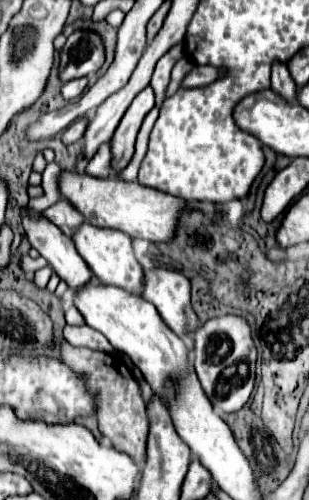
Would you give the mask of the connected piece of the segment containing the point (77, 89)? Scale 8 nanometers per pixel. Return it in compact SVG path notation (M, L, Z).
M82 77L82 79L72 79L72 81L64 83L64 87L62 87L64 99L68 99L68 101L78 99L78 97L84 93L86 85L88 85L88 79L86 79L86 77Z

